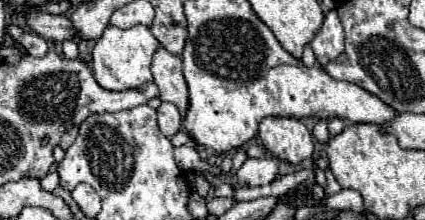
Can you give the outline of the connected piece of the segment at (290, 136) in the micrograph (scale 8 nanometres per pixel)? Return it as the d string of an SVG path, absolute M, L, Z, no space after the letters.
M269 116L259 124L259 140L277 158L299 164L313 154L313 138L305 124L293 116Z

